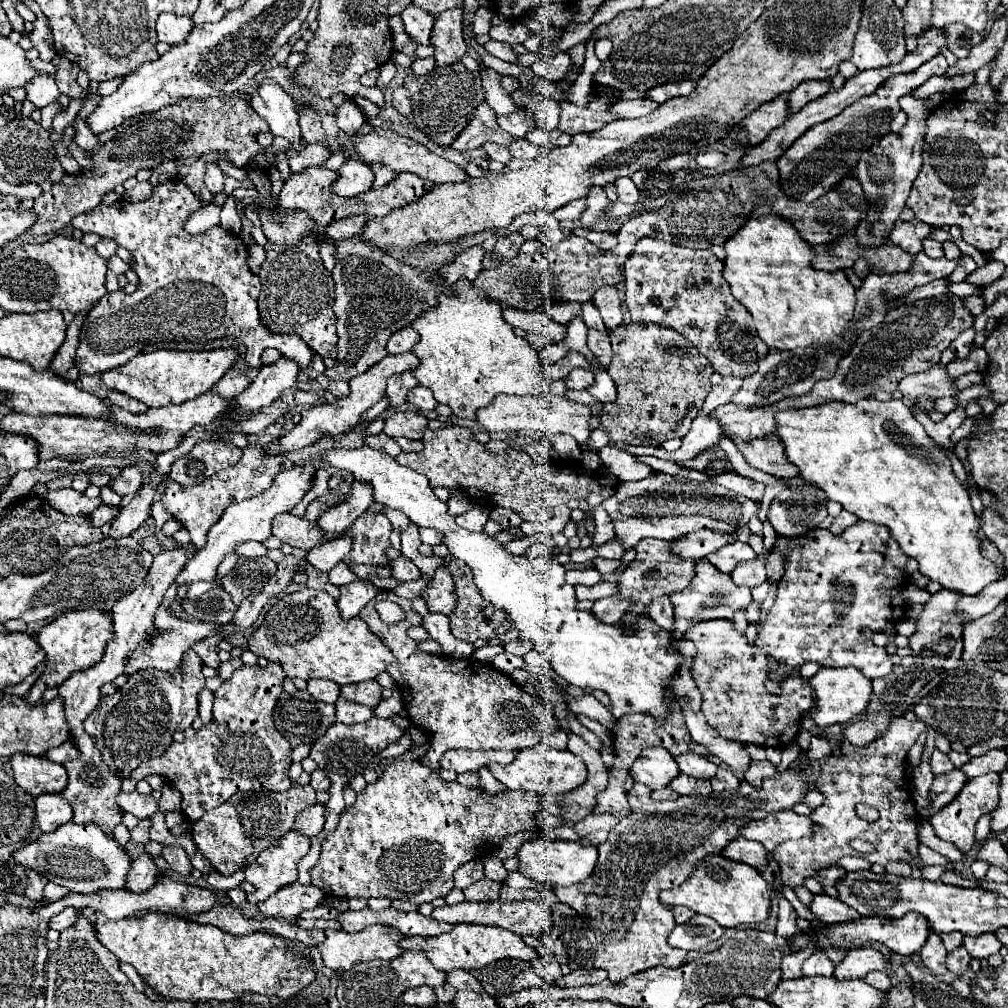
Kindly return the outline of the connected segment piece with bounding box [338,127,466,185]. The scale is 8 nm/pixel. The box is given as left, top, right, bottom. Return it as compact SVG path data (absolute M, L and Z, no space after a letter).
M376 127L372 133L368 133L368 135L358 133L358 135L354 135L352 139L350 139L344 131L340 131L340 135L338 135L338 147L344 147L344 145L350 143L350 141L354 143L356 151L364 157L364 161L368 161L368 163L384 163L384 165L392 167L394 173L404 173L404 171L408 171L408 173L414 173L414 175L418 175L418 177L422 177L422 179L430 179L430 181L434 181L436 185L440 185L440 183L466 181L464 169L460 169L456 163L452 163L452 161L448 161L448 159L444 159L444 157L438 157L436 153L428 151L424 145L412 141L410 137L398 135L396 131Z

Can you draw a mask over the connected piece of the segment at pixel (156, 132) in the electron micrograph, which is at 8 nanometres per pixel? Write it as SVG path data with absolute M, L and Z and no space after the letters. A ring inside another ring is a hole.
M210 95L206 99L200 99L200 103L198 99L186 99L164 107L158 113L138 115L122 123L122 127L116 131L116 137L104 143L100 151L88 153L94 159L94 171L84 171L76 177L64 177L48 193L42 193L38 199L34 199L32 209L36 213L36 223L30 227L30 231L15 237L15 243L23 244L29 236L40 237L62 231L76 215L96 207L106 191L122 185L140 169L152 169L164 161L202 157L218 151L226 153L226 159L234 167L242 169L254 155L258 155L258 151L262 151L256 135L260 131L266 131L266 121L254 113L248 101L236 95Z

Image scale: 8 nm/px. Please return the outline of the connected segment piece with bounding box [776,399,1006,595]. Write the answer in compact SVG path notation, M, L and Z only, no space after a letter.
M862 399L854 405L832 401L808 409L790 409L788 415L776 415L776 421L776 433L786 447L788 459L800 469L800 477L816 483L830 501L838 501L858 519L886 525L900 549L918 561L918 571L930 581L962 595L976 595L1006 575L1004 569L998 569L980 553L980 519L972 509L966 487L952 471L950 457L936 447L900 399L884 403L878 399Z

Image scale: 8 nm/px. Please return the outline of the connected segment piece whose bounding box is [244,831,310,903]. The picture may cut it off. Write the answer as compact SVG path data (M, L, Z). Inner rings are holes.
M288 831L272 847L262 851L256 863L248 865L246 881L254 885L254 893L248 895L248 903L260 903L276 893L280 887L286 887L298 879L296 863L308 853L310 839L306 835Z

